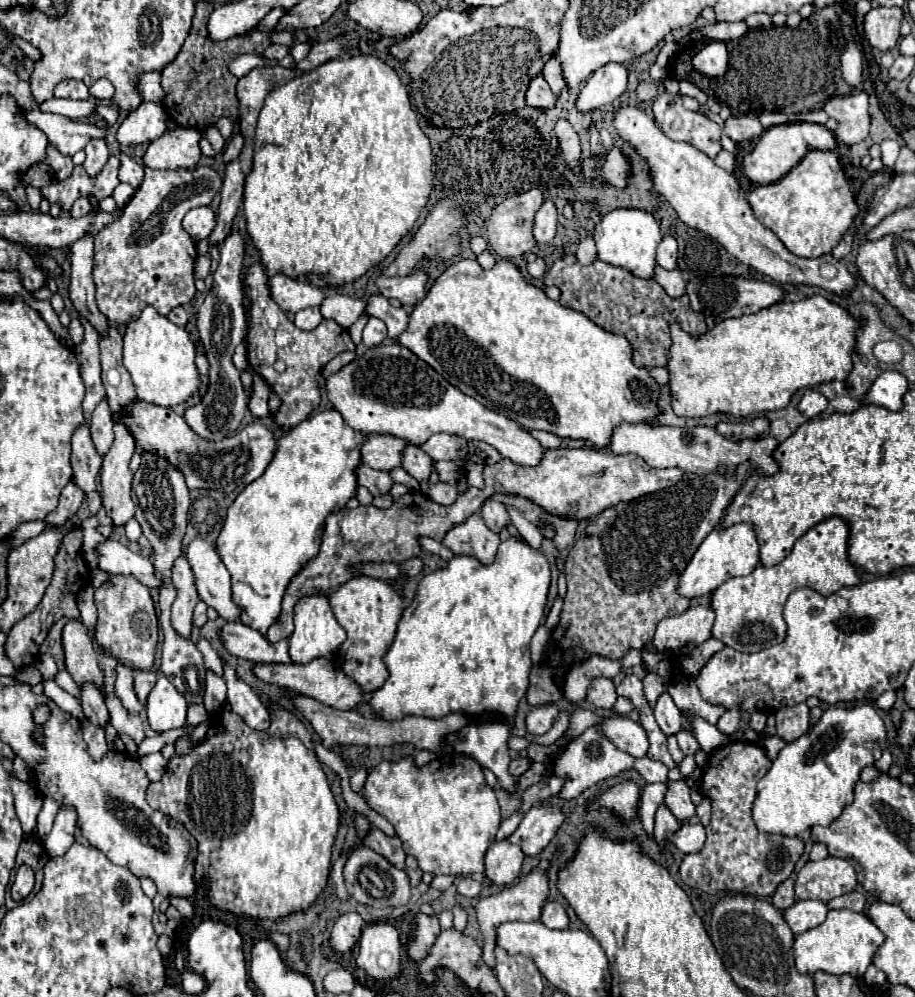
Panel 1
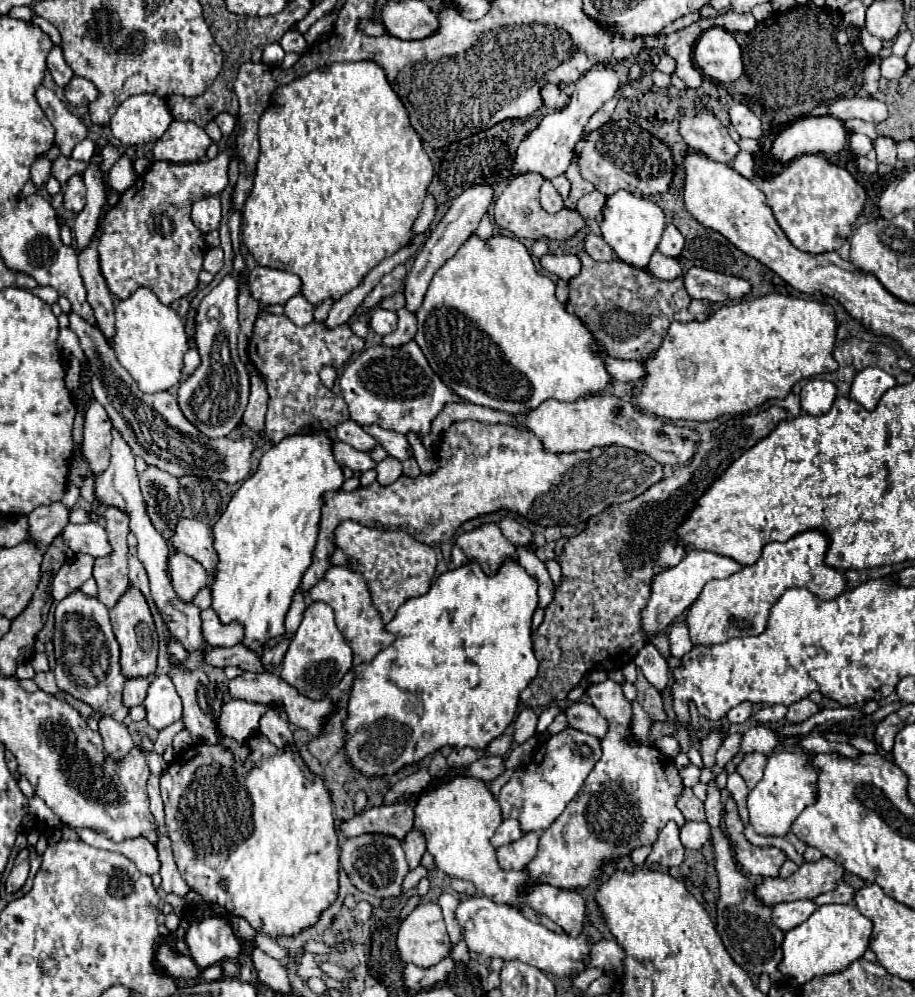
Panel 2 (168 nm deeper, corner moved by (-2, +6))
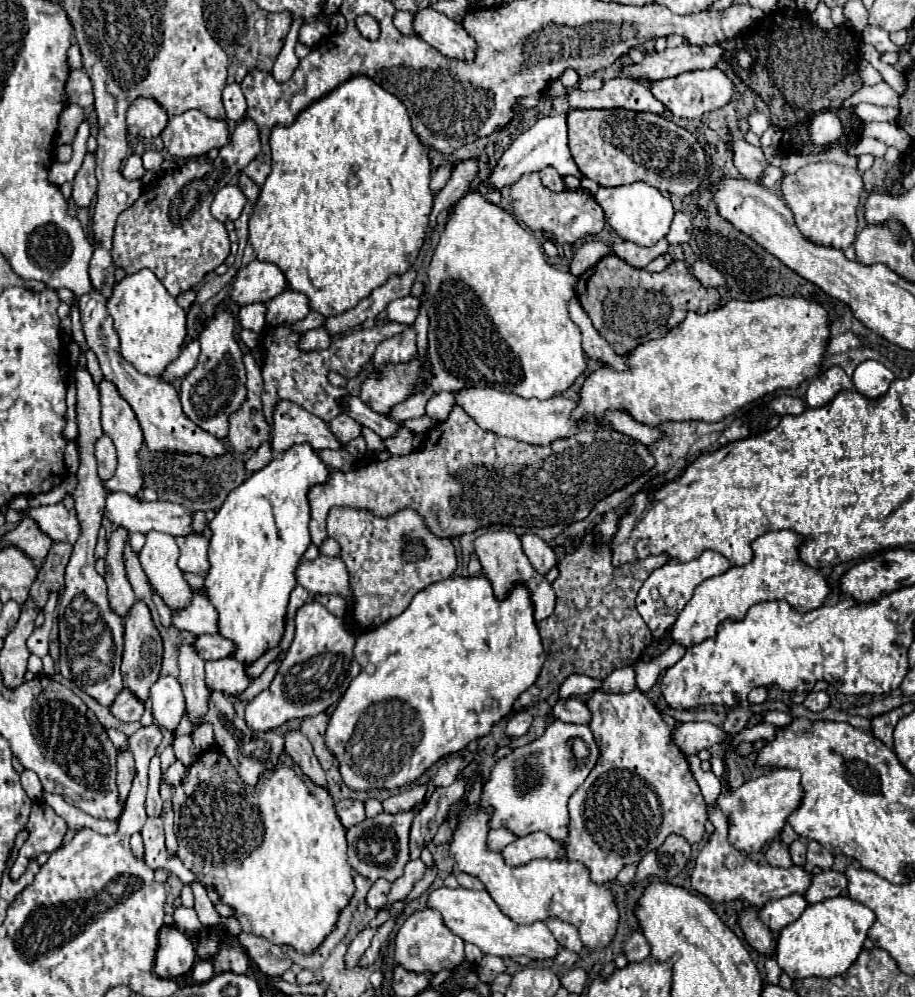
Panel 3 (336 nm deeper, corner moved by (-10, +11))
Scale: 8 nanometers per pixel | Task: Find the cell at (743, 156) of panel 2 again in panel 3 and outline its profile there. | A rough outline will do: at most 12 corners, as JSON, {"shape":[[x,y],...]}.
{"shape":[[768,166],[762,186],[774,188],[782,180],[782,170]]}

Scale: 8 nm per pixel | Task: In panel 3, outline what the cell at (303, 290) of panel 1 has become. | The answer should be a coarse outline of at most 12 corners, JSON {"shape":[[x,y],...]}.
{"shape":[[252,260],[236,272],[228,298],[236,306],[268,302],[286,290],[282,270]]}

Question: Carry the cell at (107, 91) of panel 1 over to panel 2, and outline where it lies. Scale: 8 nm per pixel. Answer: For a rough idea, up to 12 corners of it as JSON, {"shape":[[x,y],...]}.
{"shape":[[74,77],[64,91],[68,103],[90,105],[100,95],[88,79]]}

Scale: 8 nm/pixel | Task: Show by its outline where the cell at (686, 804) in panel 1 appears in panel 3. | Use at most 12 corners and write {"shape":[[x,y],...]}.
{"shape":[[708,806],[716,832],[690,884],[712,902],[804,894],[800,866],[760,866],[728,842],[728,820]]}

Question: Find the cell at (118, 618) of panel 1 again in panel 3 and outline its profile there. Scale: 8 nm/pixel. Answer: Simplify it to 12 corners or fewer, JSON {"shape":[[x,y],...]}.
{"shape":[[136,602],[124,618],[124,686],[146,702],[162,638]]}

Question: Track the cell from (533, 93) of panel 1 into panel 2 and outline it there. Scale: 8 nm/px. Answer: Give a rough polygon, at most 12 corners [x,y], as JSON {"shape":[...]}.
{"shape":[[556,85],[542,87],[546,107],[564,109],[568,95]]}

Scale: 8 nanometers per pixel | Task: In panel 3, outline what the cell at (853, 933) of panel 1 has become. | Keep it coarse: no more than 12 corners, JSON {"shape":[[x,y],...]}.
{"shape":[[848,896],[808,904],[780,930],[792,980],[844,974],[876,916]]}

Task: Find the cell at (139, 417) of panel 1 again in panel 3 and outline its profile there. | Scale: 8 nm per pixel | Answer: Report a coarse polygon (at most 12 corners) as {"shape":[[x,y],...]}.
{"shape":[[78,298],[88,348],[132,406],[152,452],[222,456],[170,382],[120,356],[106,298]]}

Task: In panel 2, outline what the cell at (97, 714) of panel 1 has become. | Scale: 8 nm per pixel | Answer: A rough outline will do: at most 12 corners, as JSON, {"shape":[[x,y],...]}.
{"shape":[[100,717],[98,727],[108,755],[120,759],[134,747],[124,725]]}

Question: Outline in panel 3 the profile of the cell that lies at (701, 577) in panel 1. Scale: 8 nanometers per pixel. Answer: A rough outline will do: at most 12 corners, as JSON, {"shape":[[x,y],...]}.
{"shape":[[706,550],[670,560],[642,584],[636,608],[662,638],[694,588],[730,562]]}

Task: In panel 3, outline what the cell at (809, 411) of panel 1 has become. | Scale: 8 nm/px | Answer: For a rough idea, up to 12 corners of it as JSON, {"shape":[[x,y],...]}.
{"shape":[[840,366],[820,372],[808,386],[806,404],[818,408],[852,380]]}

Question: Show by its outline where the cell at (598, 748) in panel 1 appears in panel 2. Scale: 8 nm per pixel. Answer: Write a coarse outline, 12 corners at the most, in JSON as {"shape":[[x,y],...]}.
{"shape":[[578,729],[552,735],[502,787],[504,819],[544,831],[602,757]]}

